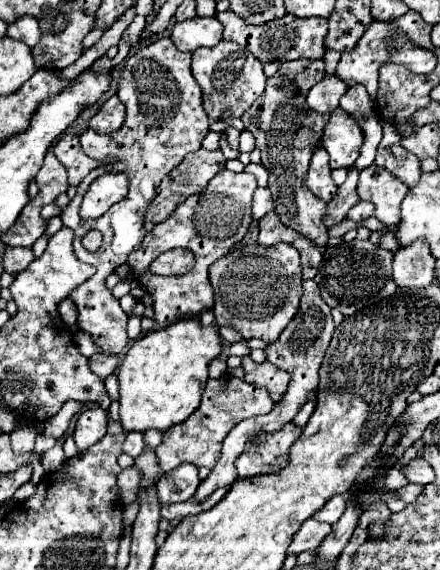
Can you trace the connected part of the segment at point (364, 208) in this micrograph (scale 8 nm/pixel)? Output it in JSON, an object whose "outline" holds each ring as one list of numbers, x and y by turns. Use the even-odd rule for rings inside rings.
{"outline":[[360,201,358,205,354,205,354,207,350,209,348,219,352,219,354,223,362,223,364,219,368,219,368,217,372,217,372,215,374,215,374,205,370,205,370,203,366,203,366,201]]}

